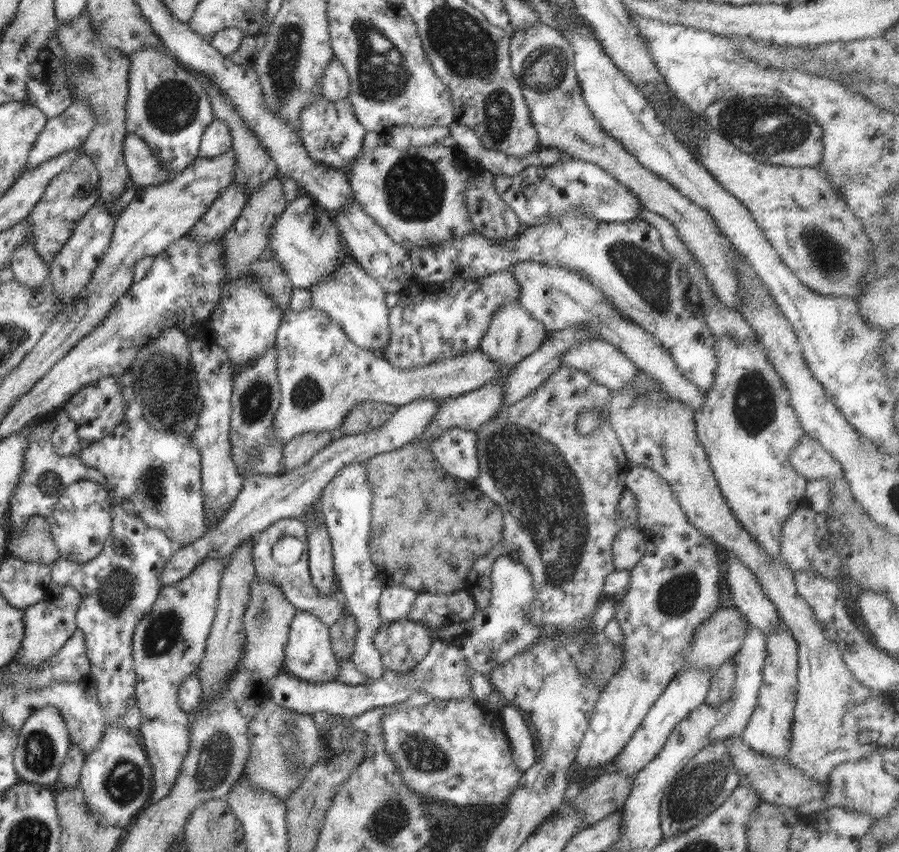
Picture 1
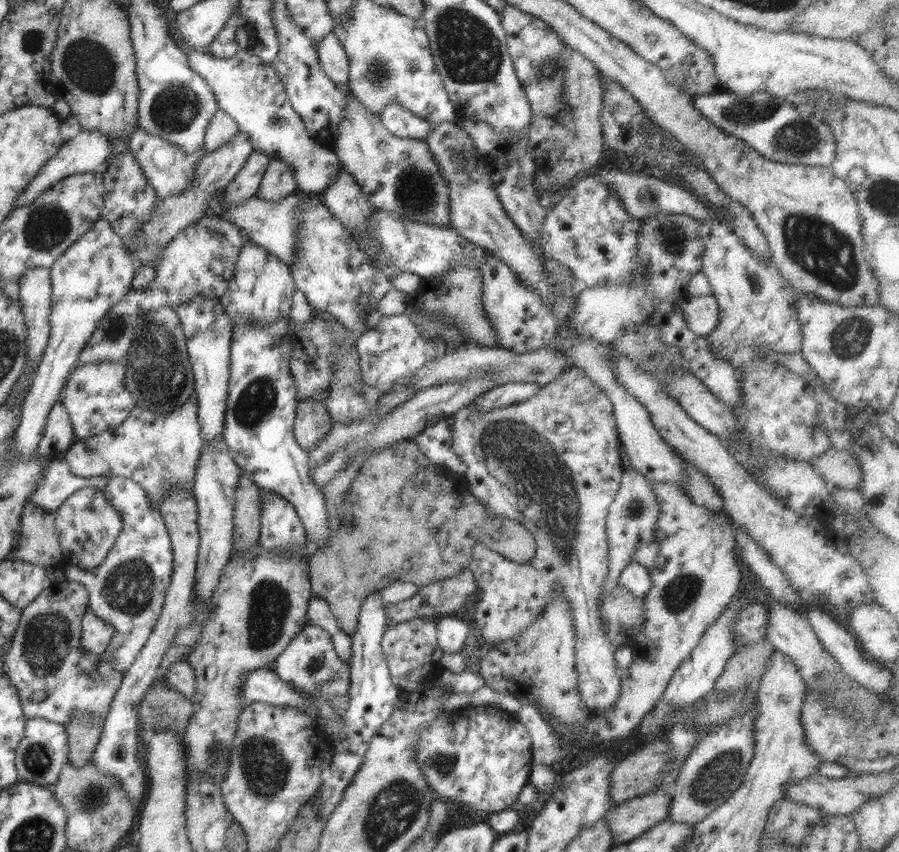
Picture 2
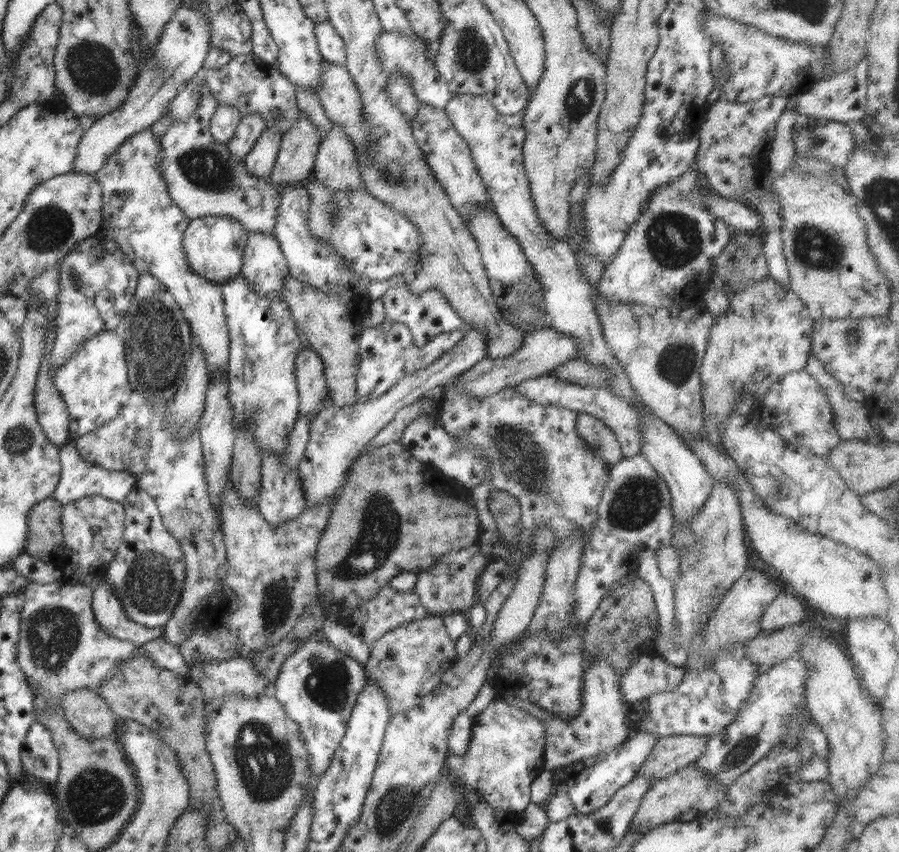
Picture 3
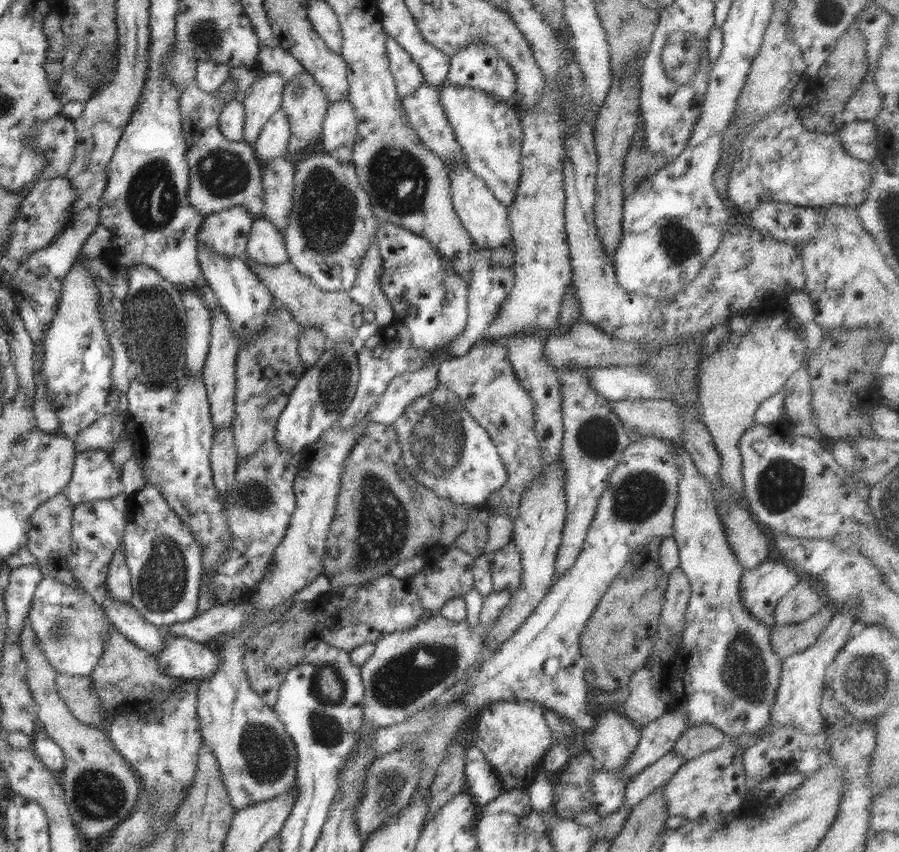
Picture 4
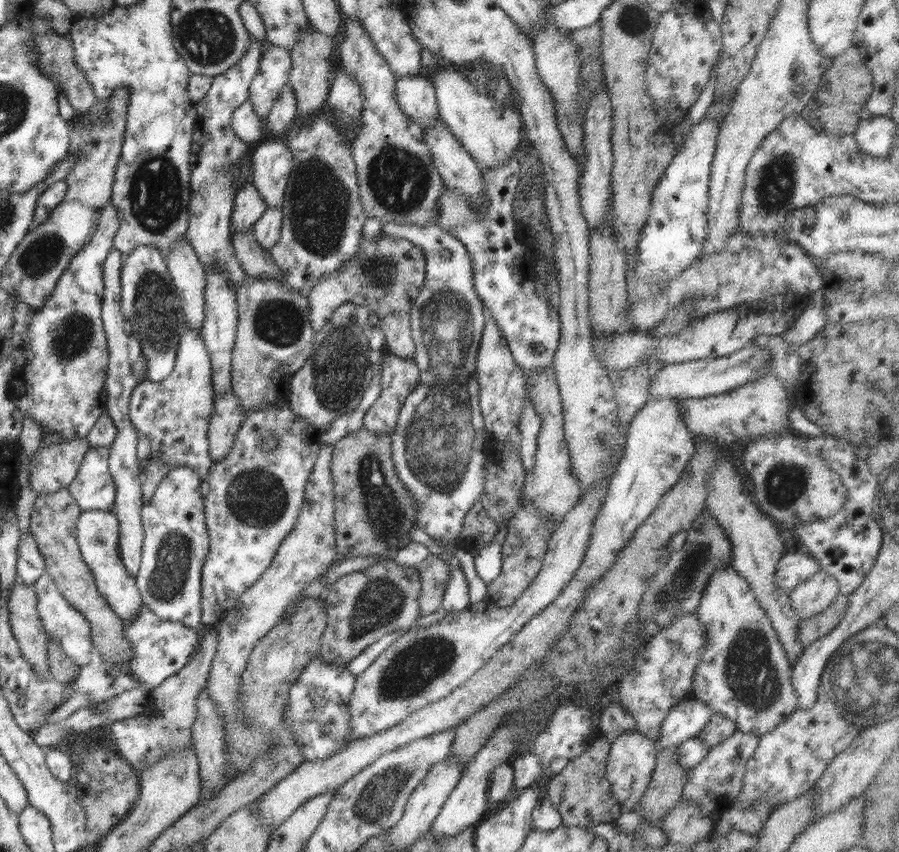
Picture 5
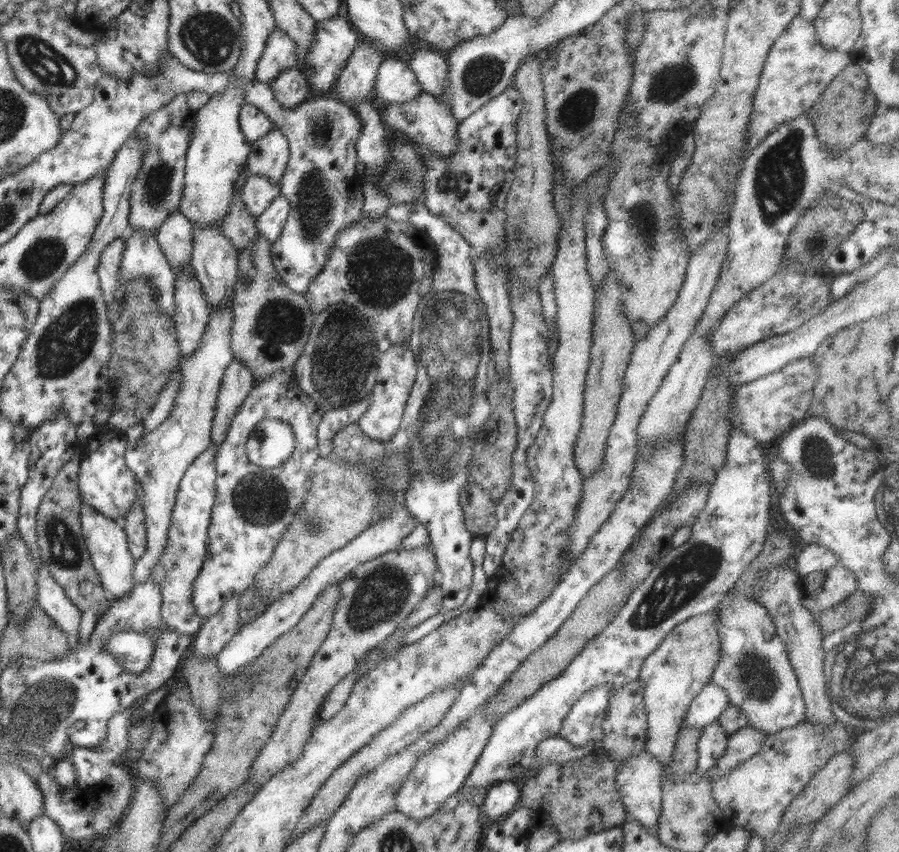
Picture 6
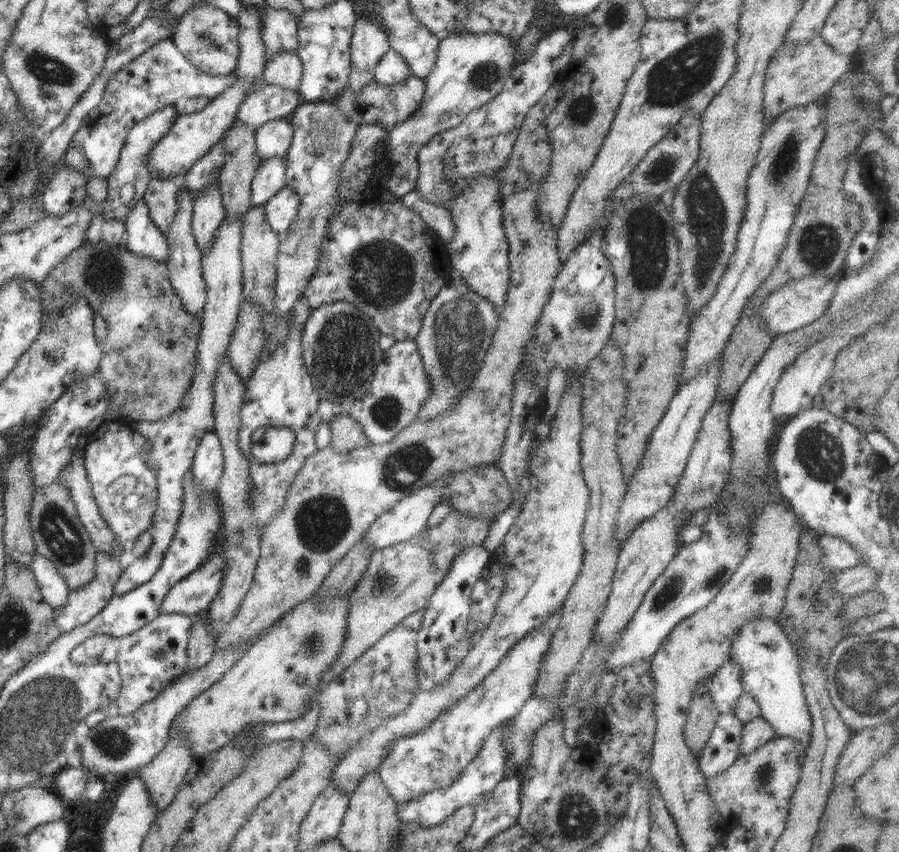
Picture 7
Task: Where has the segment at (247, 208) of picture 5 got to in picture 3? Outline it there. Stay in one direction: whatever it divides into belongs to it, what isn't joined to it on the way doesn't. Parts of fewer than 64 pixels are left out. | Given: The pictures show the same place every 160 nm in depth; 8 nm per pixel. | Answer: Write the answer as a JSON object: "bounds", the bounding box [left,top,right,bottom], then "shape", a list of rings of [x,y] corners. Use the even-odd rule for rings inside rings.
{"bounds":[182,216,246,284],"shape":[[[203,216],[191,219],[183,234],[182,247],[191,269],[198,276],[221,284],[241,272],[246,234],[245,227],[231,216]]]}

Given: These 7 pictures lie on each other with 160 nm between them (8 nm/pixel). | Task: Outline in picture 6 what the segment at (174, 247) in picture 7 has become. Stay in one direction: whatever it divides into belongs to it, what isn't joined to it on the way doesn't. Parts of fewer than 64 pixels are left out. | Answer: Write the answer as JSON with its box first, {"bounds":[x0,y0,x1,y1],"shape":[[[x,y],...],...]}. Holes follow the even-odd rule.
{"bounds":[175,268,211,360],"shape":[[[189,268],[175,272],[175,331],[182,360],[200,345],[209,323],[211,310],[195,273]]]}

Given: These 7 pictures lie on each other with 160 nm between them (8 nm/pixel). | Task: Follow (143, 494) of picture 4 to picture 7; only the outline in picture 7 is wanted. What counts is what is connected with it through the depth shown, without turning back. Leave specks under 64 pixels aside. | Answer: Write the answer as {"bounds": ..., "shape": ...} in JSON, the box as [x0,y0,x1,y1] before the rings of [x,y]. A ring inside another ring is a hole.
{"bounds":[70,426,224,717],"shape":[[[214,426],[200,440],[191,466],[200,491],[217,490],[224,471],[224,451]],[[160,614],[132,634],[113,637],[111,634],[91,636],[72,650],[70,658],[78,664],[117,662],[122,679],[120,694],[104,710],[107,717],[128,716],[162,692],[172,680],[185,673],[186,649],[193,619],[184,614]]]}

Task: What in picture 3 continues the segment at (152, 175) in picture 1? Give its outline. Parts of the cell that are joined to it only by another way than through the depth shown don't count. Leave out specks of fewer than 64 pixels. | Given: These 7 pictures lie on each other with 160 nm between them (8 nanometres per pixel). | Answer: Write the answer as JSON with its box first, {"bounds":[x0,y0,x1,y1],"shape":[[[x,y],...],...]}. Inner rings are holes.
{"bounds":[151,72,281,235],"shape":[[[201,72],[196,75],[194,81],[201,84],[200,103],[198,103],[194,115],[189,116],[186,120],[175,120],[175,118],[171,118],[171,115],[166,114],[151,125],[153,135],[157,136],[160,141],[159,171],[167,184],[170,198],[188,218],[195,219],[214,215],[231,216],[245,227],[247,233],[261,232],[274,235],[275,220],[281,199],[280,190],[268,180],[249,174],[243,158],[232,156],[226,143],[213,140],[210,121],[219,106],[218,101],[212,96]]]}

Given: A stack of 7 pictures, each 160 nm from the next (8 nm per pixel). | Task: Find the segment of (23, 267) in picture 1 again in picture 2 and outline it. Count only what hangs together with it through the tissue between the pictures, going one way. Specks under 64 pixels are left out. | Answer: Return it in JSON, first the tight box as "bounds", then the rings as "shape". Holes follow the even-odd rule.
{"bounds":[4,268,51,410],"shape":[[[31,268],[30,270],[24,272],[22,276],[17,280],[19,284],[19,301],[21,302],[21,307],[24,313],[26,332],[28,335],[27,345],[27,366],[23,370],[20,379],[16,382],[14,387],[15,394],[8,397],[4,405],[9,407],[16,407],[21,410],[21,404],[24,402],[24,397],[27,396],[29,386],[32,384],[33,378],[35,376],[35,370],[39,362],[42,360],[42,355],[44,354],[48,339],[50,338],[50,313],[51,313],[51,278],[50,271],[47,268]]]}

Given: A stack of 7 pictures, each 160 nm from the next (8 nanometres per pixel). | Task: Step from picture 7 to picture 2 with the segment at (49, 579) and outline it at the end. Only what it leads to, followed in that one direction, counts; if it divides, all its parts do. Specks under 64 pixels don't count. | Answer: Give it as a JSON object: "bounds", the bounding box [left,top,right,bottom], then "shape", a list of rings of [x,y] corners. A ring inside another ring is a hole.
{"bounds":[3,583,124,725],"shape":[[[65,583],[61,588],[52,585],[40,593],[21,611],[21,619],[13,634],[10,645],[3,656],[3,671],[9,682],[16,687],[26,719],[40,718],[68,725],[77,712],[91,712],[106,717],[114,694],[120,688],[124,672],[113,666],[114,662],[105,660],[105,653],[92,654],[79,646],[81,639],[81,620],[89,610],[89,596],[86,588],[79,583]]]}

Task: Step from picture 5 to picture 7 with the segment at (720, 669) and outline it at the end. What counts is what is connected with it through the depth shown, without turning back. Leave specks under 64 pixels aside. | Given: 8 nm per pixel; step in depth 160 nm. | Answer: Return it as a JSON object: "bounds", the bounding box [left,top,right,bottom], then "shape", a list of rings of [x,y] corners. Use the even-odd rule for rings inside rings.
{"bounds":[729,617,812,750],"shape":[[[758,617],[743,624],[734,637],[729,650],[729,658],[740,667],[743,692],[749,694],[758,703],[760,717],[772,725],[778,737],[788,737],[800,741],[806,750],[811,739],[812,717],[810,717],[803,691],[804,687],[800,680],[800,663],[792,642],[788,640],[787,634],[780,628],[776,620]]]}

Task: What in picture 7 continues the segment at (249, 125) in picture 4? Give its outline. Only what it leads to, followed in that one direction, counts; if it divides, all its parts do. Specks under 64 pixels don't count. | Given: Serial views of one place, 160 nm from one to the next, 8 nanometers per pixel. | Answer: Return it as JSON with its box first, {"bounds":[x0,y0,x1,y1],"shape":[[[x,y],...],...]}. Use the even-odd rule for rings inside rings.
{"bounds":[262,7,298,58],"shape":[[[268,7],[265,12],[262,28],[262,43],[265,47],[265,58],[274,58],[279,52],[295,52],[298,48],[298,18],[284,10]]]}

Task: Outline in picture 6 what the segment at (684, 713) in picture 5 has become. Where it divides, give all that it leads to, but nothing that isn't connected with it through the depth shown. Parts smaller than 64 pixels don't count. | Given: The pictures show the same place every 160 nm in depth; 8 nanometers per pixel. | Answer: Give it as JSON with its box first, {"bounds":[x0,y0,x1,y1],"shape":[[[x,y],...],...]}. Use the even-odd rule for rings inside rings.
{"bounds":[684,682,730,729],"shape":[[[709,682],[694,697],[684,716],[684,727],[703,729],[714,723],[730,705],[723,688]]]}

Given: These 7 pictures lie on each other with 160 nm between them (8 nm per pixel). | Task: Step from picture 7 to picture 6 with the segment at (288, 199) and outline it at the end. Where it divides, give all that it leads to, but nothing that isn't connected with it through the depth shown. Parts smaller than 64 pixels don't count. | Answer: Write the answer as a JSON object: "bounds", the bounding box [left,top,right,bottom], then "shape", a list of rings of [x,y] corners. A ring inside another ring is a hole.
{"bounds":[255,196,291,244],"shape":[[[283,196],[276,197],[266,210],[257,216],[255,223],[260,237],[264,237],[270,244],[278,241],[291,210],[290,203]]]}

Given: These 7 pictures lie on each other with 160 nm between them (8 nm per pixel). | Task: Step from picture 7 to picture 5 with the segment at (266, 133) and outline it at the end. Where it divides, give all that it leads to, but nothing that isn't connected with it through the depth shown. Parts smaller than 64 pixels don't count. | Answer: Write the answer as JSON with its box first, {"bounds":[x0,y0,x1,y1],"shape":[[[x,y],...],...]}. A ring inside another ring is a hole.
{"bounds":[250,139,294,208],"shape":[[[269,139],[254,150],[250,160],[252,184],[269,208],[282,206],[294,156],[284,139]]]}

